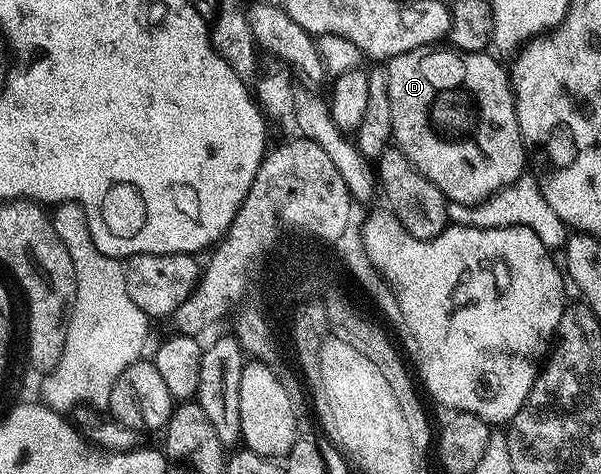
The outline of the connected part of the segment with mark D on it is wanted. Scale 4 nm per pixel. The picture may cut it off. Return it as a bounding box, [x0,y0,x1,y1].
[385,50,528,204]

